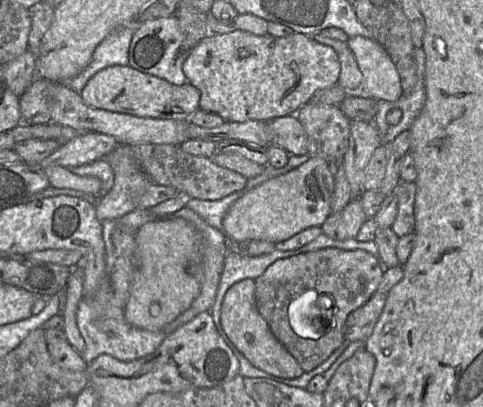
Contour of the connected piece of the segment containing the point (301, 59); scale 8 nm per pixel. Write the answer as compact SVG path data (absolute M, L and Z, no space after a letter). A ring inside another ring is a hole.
M235 30L224 34L208 33L208 35L190 51L183 63L182 70L186 76L187 83L190 83L200 91L199 109L206 112L216 113L225 121L245 122L256 120L268 122L276 117L294 115L299 108L312 100L317 91L336 85L340 75L340 62L338 54L333 48L316 42L313 37L309 35L292 33L286 37L273 37L269 34L258 36L243 30Z

